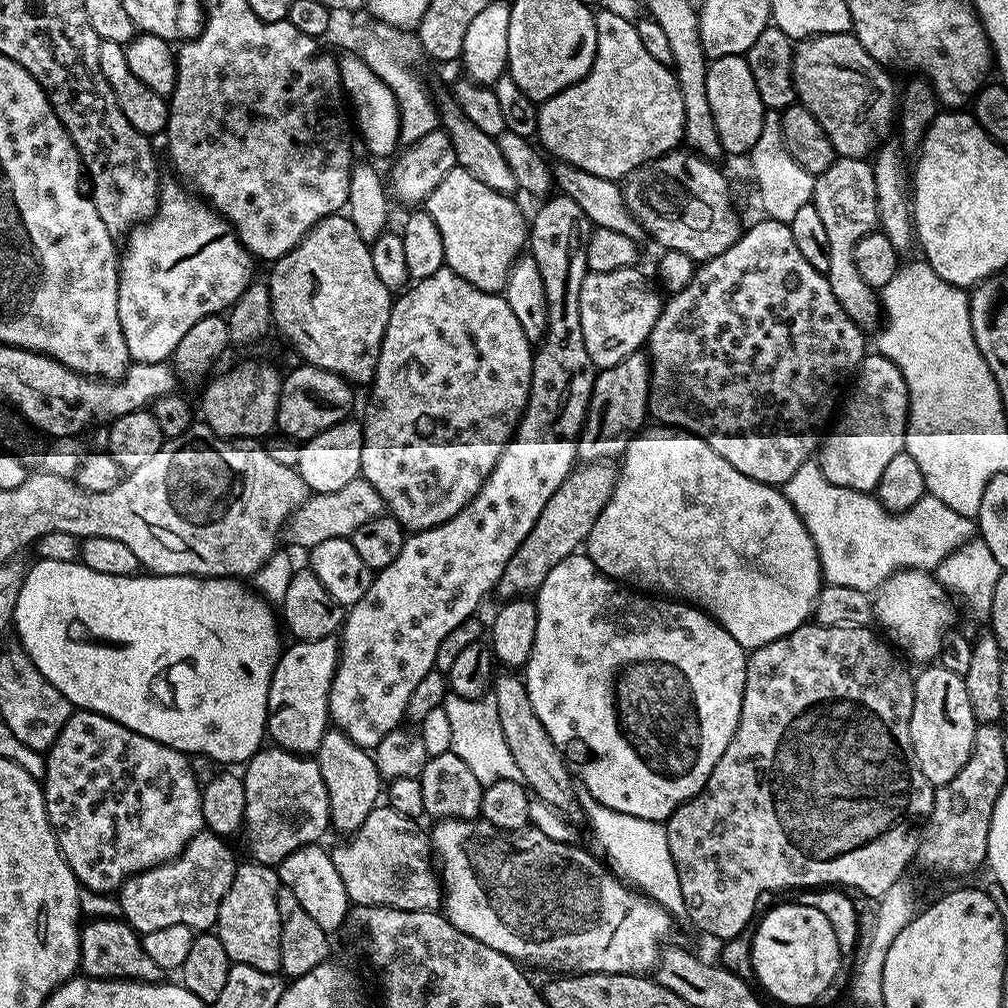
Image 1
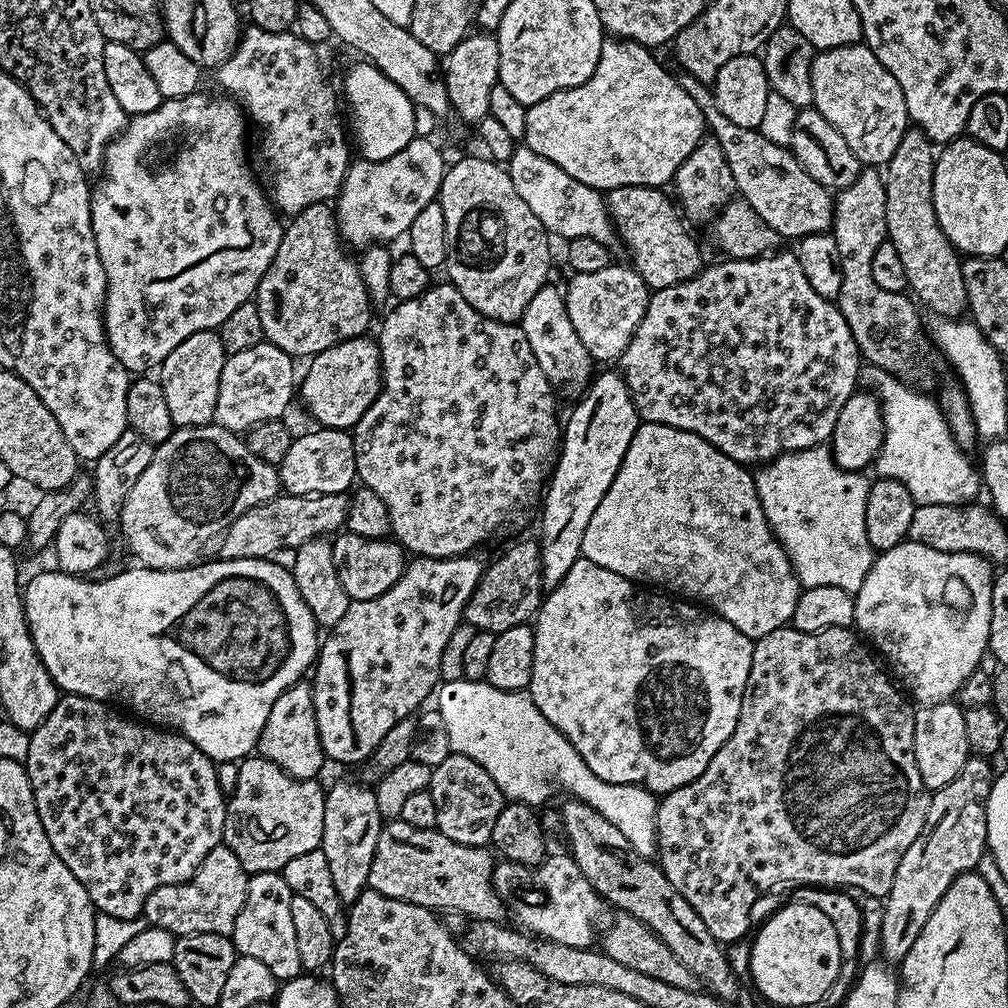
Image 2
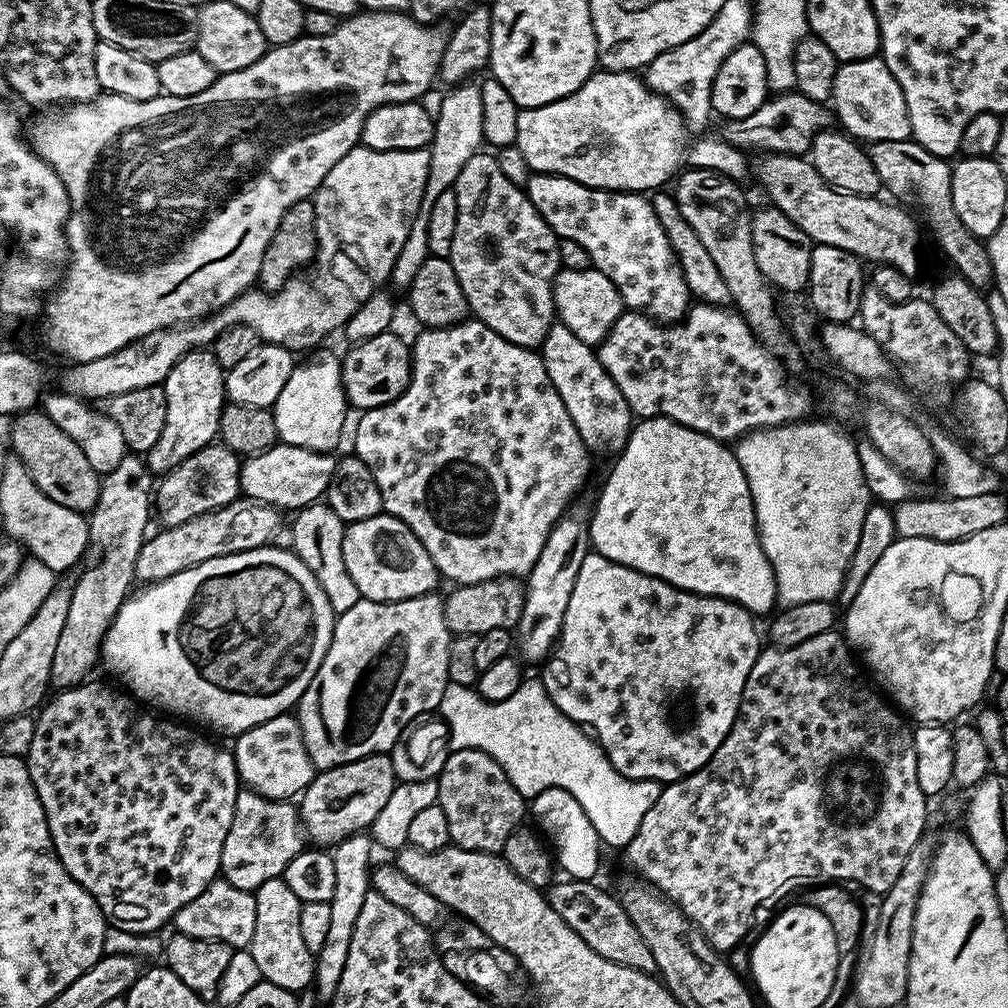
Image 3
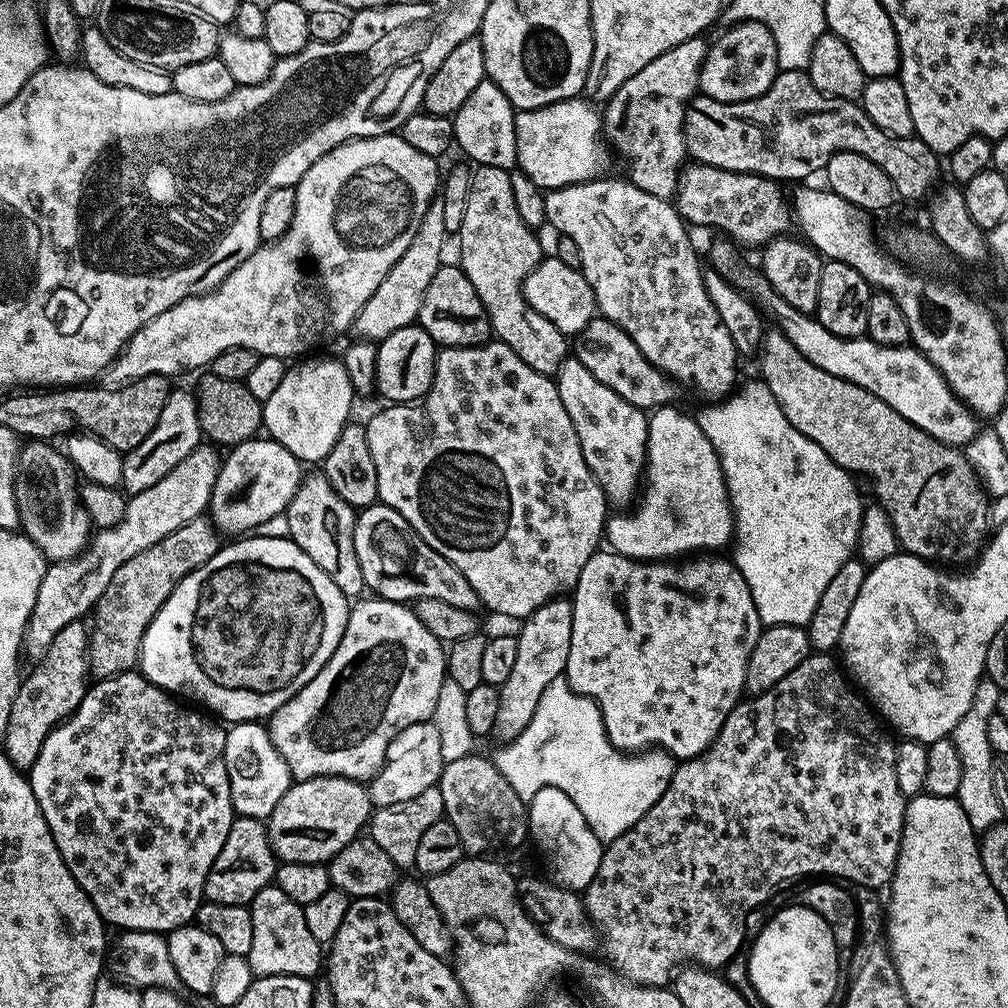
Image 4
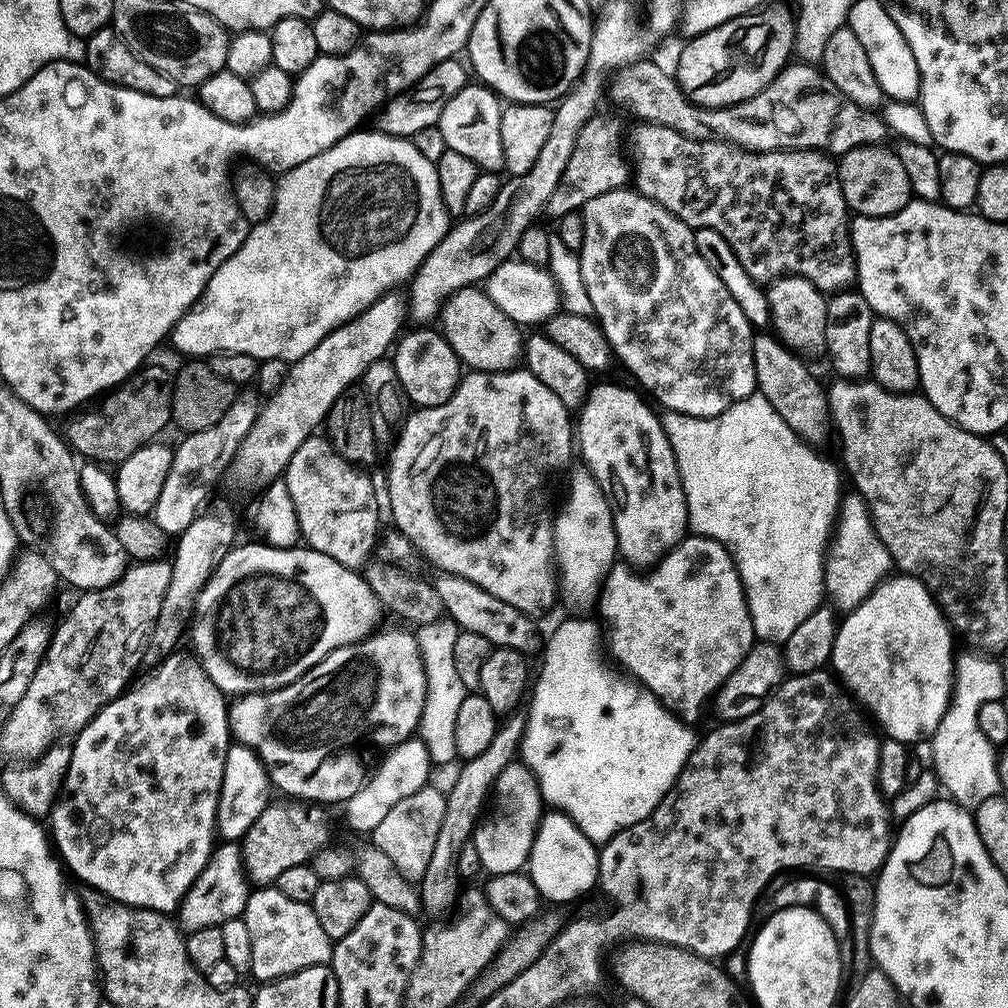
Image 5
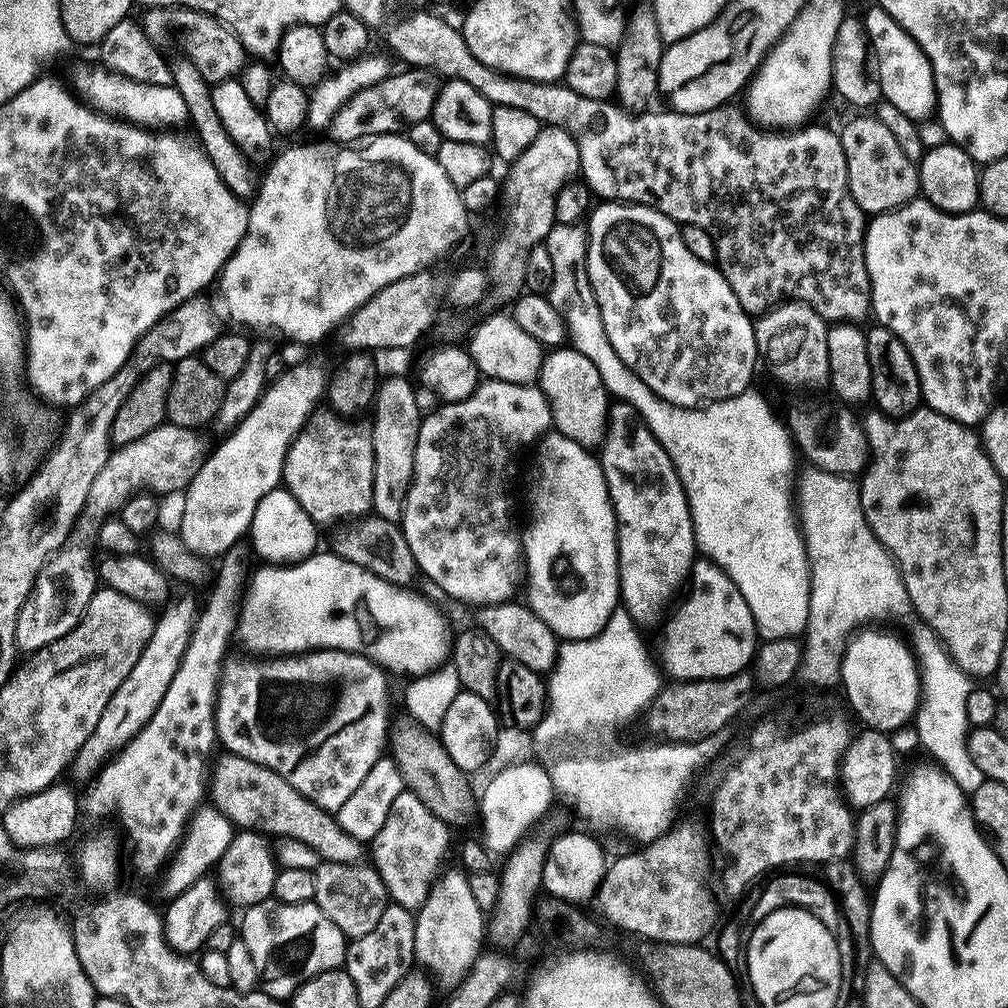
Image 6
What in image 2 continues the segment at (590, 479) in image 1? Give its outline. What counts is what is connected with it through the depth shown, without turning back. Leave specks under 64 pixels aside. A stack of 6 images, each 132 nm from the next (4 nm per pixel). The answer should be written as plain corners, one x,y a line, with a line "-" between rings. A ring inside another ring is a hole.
535,539
520,540
485,567
474,594
466,602
463,619
481,632
510,630
510,626
529,623
539,612
545,595
540,545

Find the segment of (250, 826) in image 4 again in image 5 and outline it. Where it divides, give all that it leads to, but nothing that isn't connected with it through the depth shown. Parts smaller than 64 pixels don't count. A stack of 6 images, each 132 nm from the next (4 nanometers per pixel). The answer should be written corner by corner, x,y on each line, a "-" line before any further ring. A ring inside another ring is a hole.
224,842
213,851
212,859
202,870
202,874
194,882
192,889
184,895
184,903
178,909
178,924
185,933
191,934
202,930
203,928
219,928
220,925
225,924
227,920
235,920
243,917
244,907
250,895
249,877
246,875
246,860
242,855
242,848
236,842

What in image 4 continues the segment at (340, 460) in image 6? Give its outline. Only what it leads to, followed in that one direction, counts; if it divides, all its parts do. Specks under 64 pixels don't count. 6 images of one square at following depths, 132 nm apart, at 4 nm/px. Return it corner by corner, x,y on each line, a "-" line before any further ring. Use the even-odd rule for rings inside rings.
320,470
309,476
307,473
301,479
286,513
287,535
303,552
310,554
310,558
314,558
314,566
330,574
330,582
334,582
334,586
338,586
338,590
342,590
342,594
349,598
359,597
365,591
362,566
358,566
358,554
354,554
356,513
357,509
338,498
334,486
330,486

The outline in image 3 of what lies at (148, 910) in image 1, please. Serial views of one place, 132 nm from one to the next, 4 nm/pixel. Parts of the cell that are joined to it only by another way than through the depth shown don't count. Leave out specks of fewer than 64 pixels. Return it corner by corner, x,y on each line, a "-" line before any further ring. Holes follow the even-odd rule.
217,878
194,898
194,902
186,902
174,917
175,931
181,936
190,938
206,938
229,944
234,950
244,950
249,947
254,938
254,921
258,918
258,906
253,893
238,890
238,886
230,886
222,878

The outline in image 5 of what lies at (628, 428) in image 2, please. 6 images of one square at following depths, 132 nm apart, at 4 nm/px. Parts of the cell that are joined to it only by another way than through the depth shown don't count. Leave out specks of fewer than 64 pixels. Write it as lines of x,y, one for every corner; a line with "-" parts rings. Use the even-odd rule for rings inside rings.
512,714
508,720
499,725
494,734
494,742
478,754
478,758
470,758
459,766
460,773
452,784
452,789
447,789
444,801
446,802
446,814
442,816
442,830
438,830
438,842
434,842
434,854
430,854
430,866
426,866
426,874
418,881
420,903
423,911
442,912
446,908
451,909
457,901
462,890
462,881
456,874
456,855
464,844
469,843
470,837
477,828
481,819
480,811
484,808
488,796
493,795
493,788
499,775
502,774
513,761
517,759
524,743
526,729
525,717
520,714

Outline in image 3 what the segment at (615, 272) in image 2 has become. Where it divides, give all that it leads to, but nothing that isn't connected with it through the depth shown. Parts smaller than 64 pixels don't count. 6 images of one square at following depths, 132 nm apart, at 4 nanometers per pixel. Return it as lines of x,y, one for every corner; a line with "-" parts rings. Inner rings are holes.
561,267
556,274
556,281
552,284
552,303
559,323
568,327
574,338
593,346
604,341
606,334
626,308
614,282
594,267
586,270

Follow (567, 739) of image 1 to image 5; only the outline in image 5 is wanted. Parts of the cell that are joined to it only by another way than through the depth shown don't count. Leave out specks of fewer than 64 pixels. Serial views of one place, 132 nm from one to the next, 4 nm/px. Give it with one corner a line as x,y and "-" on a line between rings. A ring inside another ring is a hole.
685,535
676,547
647,570
634,570
627,562
613,564
599,589
600,616
606,629
606,648
657,700
681,720
693,722
704,703
711,701
746,658
756,640
744,584
731,554
709,536

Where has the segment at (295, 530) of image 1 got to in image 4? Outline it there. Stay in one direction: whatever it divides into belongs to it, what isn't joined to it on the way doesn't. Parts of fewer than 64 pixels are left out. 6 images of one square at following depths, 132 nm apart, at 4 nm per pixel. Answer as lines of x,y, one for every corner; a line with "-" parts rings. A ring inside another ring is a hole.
207,515
195,516
186,526
178,526
174,534
166,534
162,542
154,542
150,550
142,550
142,554
134,554
130,562
118,566
118,574
110,578
106,594
102,594
90,616
88,666
93,677
117,676
137,667
140,640
154,614
158,614
166,598
170,598
174,586
178,586
186,574
210,562
221,546
221,533
211,519

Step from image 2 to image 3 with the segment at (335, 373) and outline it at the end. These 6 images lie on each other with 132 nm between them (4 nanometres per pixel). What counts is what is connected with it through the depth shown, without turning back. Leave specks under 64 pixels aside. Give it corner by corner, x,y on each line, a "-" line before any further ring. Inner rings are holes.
389,330
369,340
361,340
351,345
348,353
343,353
341,364
341,384
345,398
353,409
367,410
394,402
412,381
412,350
409,341
395,336

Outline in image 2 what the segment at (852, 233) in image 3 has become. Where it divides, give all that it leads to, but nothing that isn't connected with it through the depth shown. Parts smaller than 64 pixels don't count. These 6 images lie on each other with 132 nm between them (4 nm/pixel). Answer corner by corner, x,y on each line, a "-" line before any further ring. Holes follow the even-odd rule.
684,72
677,80
682,90
697,103
705,125
718,146
722,146
722,154
726,154
726,162
730,162
730,174
734,174
739,199
747,202
766,226
773,228
782,238
799,238
831,229
833,193
814,182
785,145
770,142
770,138
755,128
740,128
730,122
730,118
718,109
713,89
700,79

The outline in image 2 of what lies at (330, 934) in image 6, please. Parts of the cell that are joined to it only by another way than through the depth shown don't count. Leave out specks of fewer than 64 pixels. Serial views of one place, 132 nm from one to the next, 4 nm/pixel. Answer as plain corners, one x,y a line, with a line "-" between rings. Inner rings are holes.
280,872
249,875
246,902
230,937
239,955
263,962
278,982
292,980
302,972
302,958
298,958
298,941
294,938
294,921
290,919
292,898
290,886

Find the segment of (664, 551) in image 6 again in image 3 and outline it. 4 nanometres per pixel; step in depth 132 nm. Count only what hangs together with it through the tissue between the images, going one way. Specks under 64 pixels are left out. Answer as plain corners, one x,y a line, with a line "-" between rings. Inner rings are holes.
556,322
544,339
542,355
546,374
550,374
550,382
554,382
554,390
558,390
558,398
562,398
562,406
566,406
566,414
570,414
582,442
593,453
619,454
632,433
634,417
627,398
614,386
614,378
606,374
593,345
574,338
568,327

